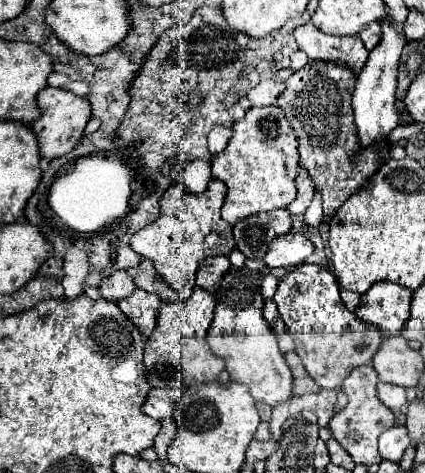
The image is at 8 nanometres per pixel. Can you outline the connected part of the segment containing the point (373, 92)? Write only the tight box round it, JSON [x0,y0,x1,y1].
[352,19,404,147]

